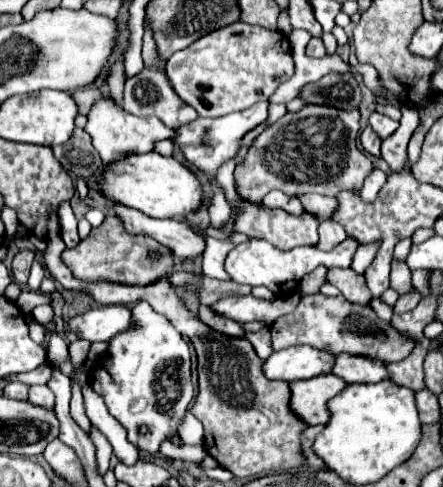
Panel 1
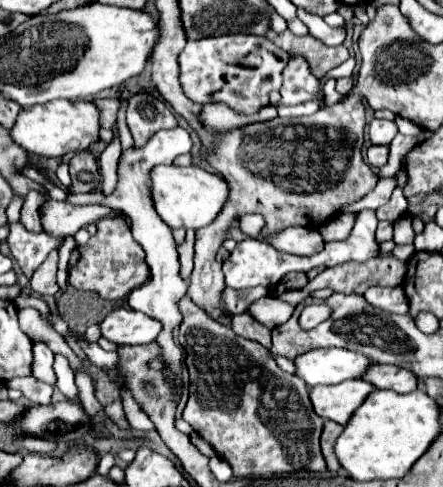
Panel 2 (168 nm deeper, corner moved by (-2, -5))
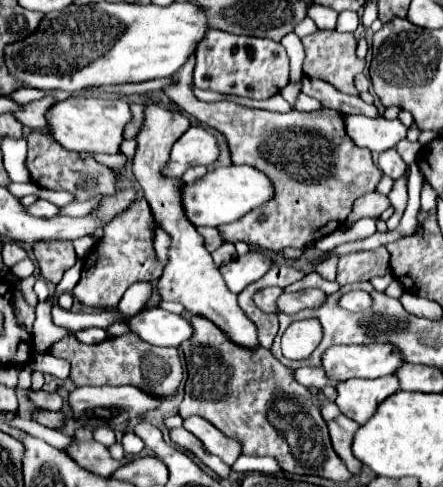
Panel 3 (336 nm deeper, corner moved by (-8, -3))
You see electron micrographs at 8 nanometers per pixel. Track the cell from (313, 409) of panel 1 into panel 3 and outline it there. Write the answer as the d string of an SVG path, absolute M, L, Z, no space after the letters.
M378 377L378 379L348 379L338 383L336 405L348 417L358 423L366 423L378 405L400 389L398 377Z

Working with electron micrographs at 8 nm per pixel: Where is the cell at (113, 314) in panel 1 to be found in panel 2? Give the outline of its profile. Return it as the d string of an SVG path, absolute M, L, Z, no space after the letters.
M126 307L110 311L100 323L102 337L116 345L152 343L160 329L162 325L156 319L150 319L148 315L142 315L140 311L132 311Z

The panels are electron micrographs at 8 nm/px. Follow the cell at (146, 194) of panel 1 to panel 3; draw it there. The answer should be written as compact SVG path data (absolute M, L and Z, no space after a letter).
M230 165L230 167L216 167L208 171L204 179L186 183L184 185L184 207L188 219L198 225L220 227L224 223L234 223L252 209L268 203L274 197L274 185L262 171L250 165Z

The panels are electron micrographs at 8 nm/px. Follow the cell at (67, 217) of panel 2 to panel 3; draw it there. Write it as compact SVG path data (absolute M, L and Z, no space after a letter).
M38 199L36 203L32 203L30 207L24 207L24 211L30 215L34 215L34 217L56 217L58 215L58 207L54 205L54 203L50 203L50 201L42 201L42 199Z

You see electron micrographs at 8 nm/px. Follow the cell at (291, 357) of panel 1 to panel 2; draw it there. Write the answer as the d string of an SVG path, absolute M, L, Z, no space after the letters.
M312 349L294 359L296 377L306 385L336 385L344 379L356 379L370 365L364 355L346 349Z

